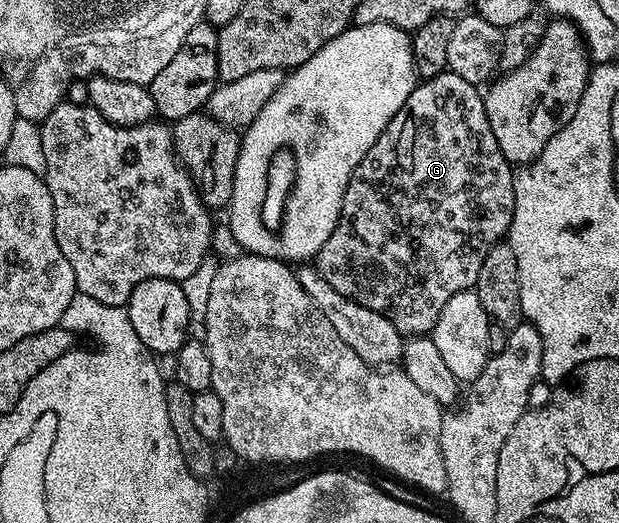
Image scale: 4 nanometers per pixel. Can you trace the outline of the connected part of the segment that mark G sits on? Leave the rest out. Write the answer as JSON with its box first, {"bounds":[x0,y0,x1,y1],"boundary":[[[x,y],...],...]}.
{"bounds":[313,71,515,335],"boundary":[[[450,71],[438,73],[435,77],[429,77],[420,80],[416,84],[414,91],[409,95],[409,99],[405,99],[405,107],[401,107],[401,111],[397,111],[397,115],[393,115],[393,119],[389,123],[389,127],[385,127],[385,131],[381,131],[381,135],[377,139],[377,143],[373,143],[373,147],[369,147],[369,151],[365,155],[365,159],[361,159],[361,163],[357,163],[357,167],[353,171],[353,175],[347,184],[347,190],[343,196],[343,202],[339,208],[339,225],[333,231],[333,235],[329,235],[329,239],[325,239],[325,247],[321,247],[319,256],[314,258],[313,264],[319,270],[319,274],[325,279],[325,283],[329,283],[329,287],[333,287],[333,291],[341,291],[341,295],[345,295],[349,299],[353,299],[357,303],[361,303],[365,307],[369,307],[378,313],[386,312],[387,317],[393,323],[393,327],[397,327],[400,333],[404,335],[427,335],[434,329],[437,319],[441,315],[441,307],[445,307],[445,303],[449,303],[449,299],[454,293],[466,293],[474,290],[477,283],[477,275],[481,275],[481,263],[485,259],[488,251],[494,245],[500,244],[506,238],[508,229],[511,228],[511,220],[513,219],[513,207],[515,206],[515,173],[511,162],[505,159],[505,155],[497,147],[497,139],[493,139],[493,131],[489,127],[489,119],[485,115],[485,107],[483,106],[483,93],[474,85],[470,85],[465,79],[461,79],[461,75]]]}

